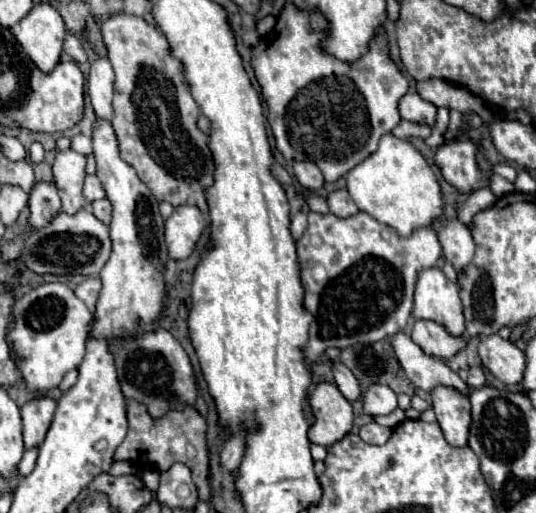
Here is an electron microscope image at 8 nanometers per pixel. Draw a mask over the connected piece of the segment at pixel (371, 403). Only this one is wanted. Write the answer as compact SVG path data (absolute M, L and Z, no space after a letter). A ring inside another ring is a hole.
M371 385L363 395L363 409L367 415L389 415L397 409L397 393L387 385Z

